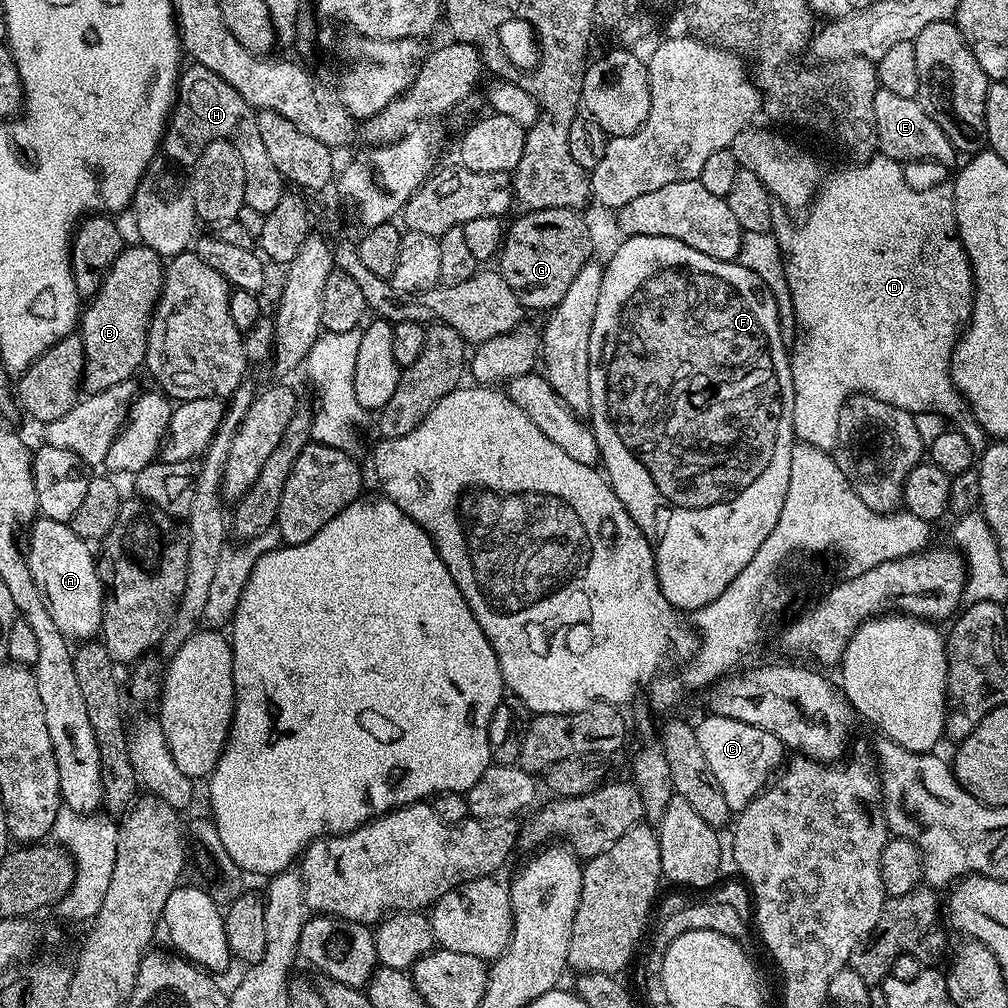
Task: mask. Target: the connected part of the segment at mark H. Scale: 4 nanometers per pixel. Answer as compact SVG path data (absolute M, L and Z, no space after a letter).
M195 62L189 65L181 71L176 86L176 103L164 129L163 155L168 155L176 164L192 166L206 146L215 140L225 140L238 150L245 166L244 207L267 214L278 206L278 198L286 191L286 181L278 166L270 162L270 154L258 130L257 109L251 108L246 98L242 98L226 78L214 74L214 70L206 70L206 66Z

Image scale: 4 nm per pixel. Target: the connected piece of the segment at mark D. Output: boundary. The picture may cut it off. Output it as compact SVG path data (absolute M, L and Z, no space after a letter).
M877 154L870 160L866 160L857 163L855 166L848 166L845 172L840 172L837 176L832 176L821 183L811 205L810 211L803 217L804 225L801 228L788 228L788 224L784 220L777 219L774 224L774 235L776 241L780 244L780 253L784 256L784 269L786 270L786 282L790 286L790 298L792 299L792 305L794 306L794 314L796 315L796 330L797 338L790 346L790 363L792 366L792 385L794 386L794 410L792 411L792 435L799 443L808 444L811 447L816 447L825 450L835 449L836 446L836 431L838 430L838 414L840 408L847 402L848 397L853 394L863 394L865 396L873 396L878 398L882 402L890 402L890 406L898 406L902 410L906 410L910 413L917 413L922 411L934 411L938 414L953 418L953 416L964 415L961 418L960 424L958 424L958 431L970 442L970 446L974 450L980 450L985 447L986 434L981 430L980 425L972 419L971 415L965 414L966 405L964 403L964 397L960 395L960 391L952 384L952 352L956 349L956 341L960 339L968 320L972 317L972 298L976 294L976 282L972 279L972 264L968 260L966 250L962 246L960 241L960 232L956 228L956 213L952 207L952 184L946 182L946 184L932 184L929 188L911 188L908 185L908 180L904 177L901 161L891 160L890 157L883 154Z

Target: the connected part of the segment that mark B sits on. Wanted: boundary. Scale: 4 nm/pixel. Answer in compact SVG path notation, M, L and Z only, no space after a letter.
M143 243L127 245L107 272L102 286L83 307L78 334L84 347L82 388L85 393L110 390L110 386L118 386L118 382L133 379L139 368L141 371L149 322L164 285L165 267L163 257Z

